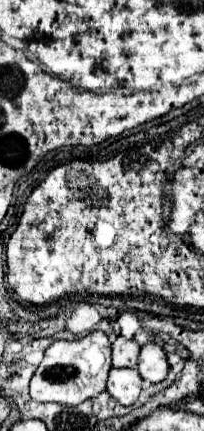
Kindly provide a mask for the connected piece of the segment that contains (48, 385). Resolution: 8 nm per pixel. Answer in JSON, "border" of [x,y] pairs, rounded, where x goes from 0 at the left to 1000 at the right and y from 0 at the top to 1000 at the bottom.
{"border":[[[451,768],[382,791],[265,791],[186,847],[147,884],[147,921],[196,935],[294,935],[294,940],[382,940],[422,926],[490,916],[520,903],[520,879],[549,856],[549,805],[500,768]]]}

